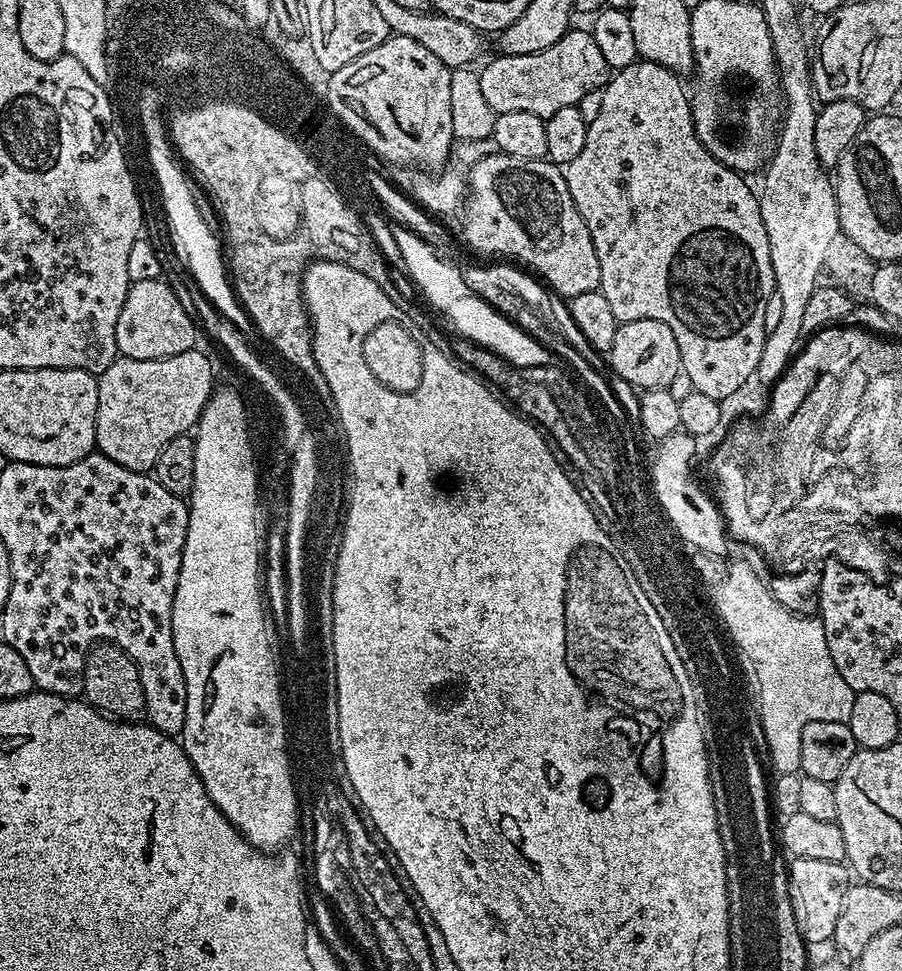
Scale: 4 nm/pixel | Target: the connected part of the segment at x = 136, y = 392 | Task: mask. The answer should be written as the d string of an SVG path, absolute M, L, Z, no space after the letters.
M193 350L183 352L182 354L174 354L174 358L126 358L120 356L111 366L104 372L99 373L96 385L98 386L98 410L96 411L96 448L106 458L110 458L114 462L118 462L118 466L126 466L135 472L151 473L158 462L158 456L167 444L174 438L191 433L196 425L200 422L200 416L204 413L204 407L208 404L208 400L212 397L214 391L214 383L212 384L212 364L208 361L208 356L201 350Z

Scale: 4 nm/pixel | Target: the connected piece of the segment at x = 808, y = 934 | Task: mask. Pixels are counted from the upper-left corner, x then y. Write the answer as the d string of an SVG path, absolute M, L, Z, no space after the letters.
M798 858L788 864L788 893L790 906L794 906L794 922L798 922L798 930L802 934L805 944L829 943L834 930L838 926L838 914L842 914L842 902L846 898L846 890L850 886L850 872L841 862L821 862L814 858Z

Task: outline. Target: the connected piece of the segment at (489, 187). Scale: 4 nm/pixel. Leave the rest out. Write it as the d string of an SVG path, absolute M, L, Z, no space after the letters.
M499 154L482 158L476 165L470 168L466 176L466 211L464 216L464 240L476 252L481 252L484 256L509 256L509 261L531 270L557 297L571 298L578 294L595 292L600 287L600 275L598 274L598 254L594 254L594 242L590 238L590 230L578 214L574 206L574 198L570 198L570 190L566 186L566 178L563 171L551 160L523 160L522 158L510 158L509 156Z

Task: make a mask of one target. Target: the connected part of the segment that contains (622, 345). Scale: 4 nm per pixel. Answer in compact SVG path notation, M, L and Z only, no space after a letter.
M635 320L625 324L617 323L614 334L614 346L606 354L607 363L612 364L612 372L621 376L637 390L650 388L673 387L676 375L681 375L680 351L678 338L674 338L674 330L666 326L666 322L653 320Z

